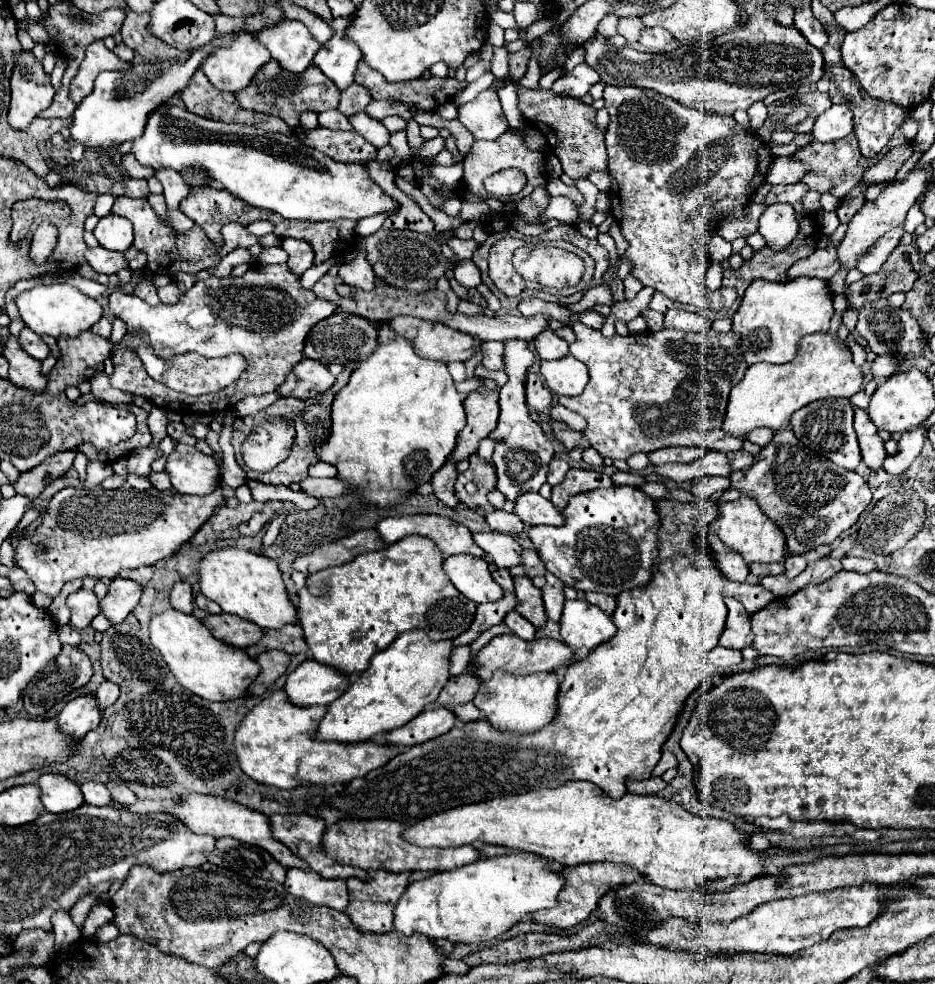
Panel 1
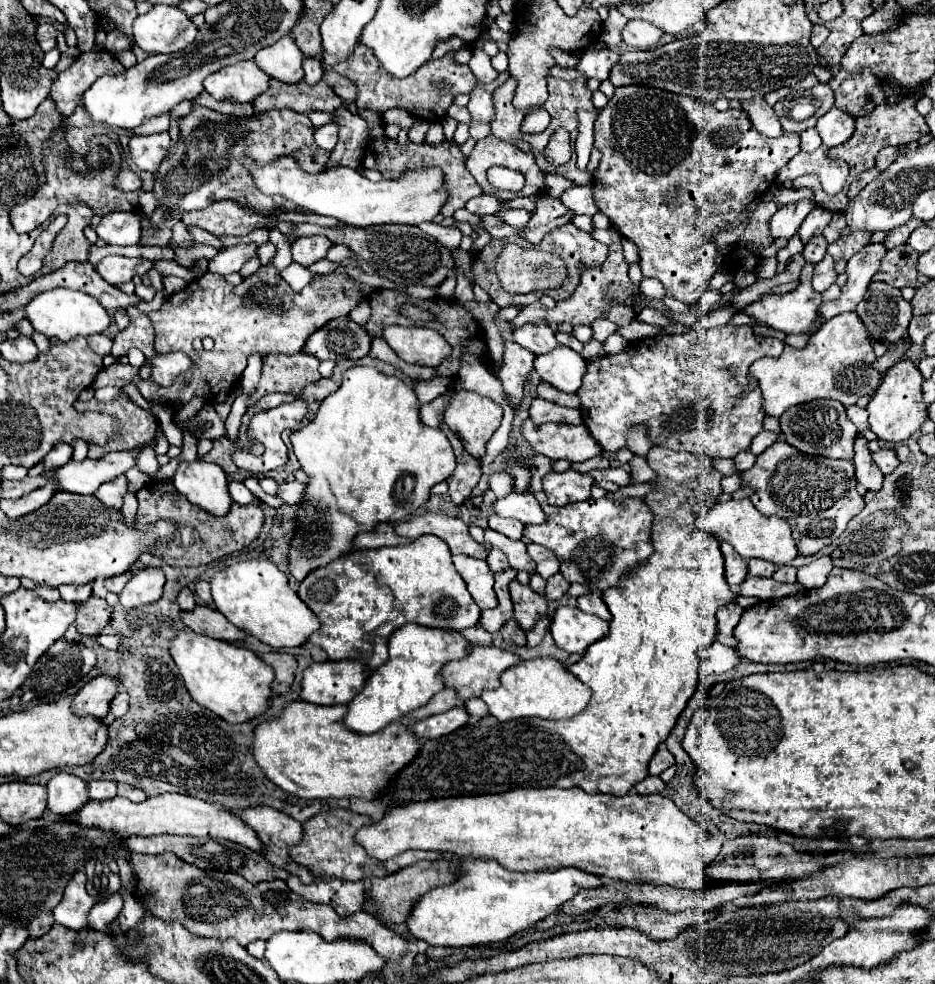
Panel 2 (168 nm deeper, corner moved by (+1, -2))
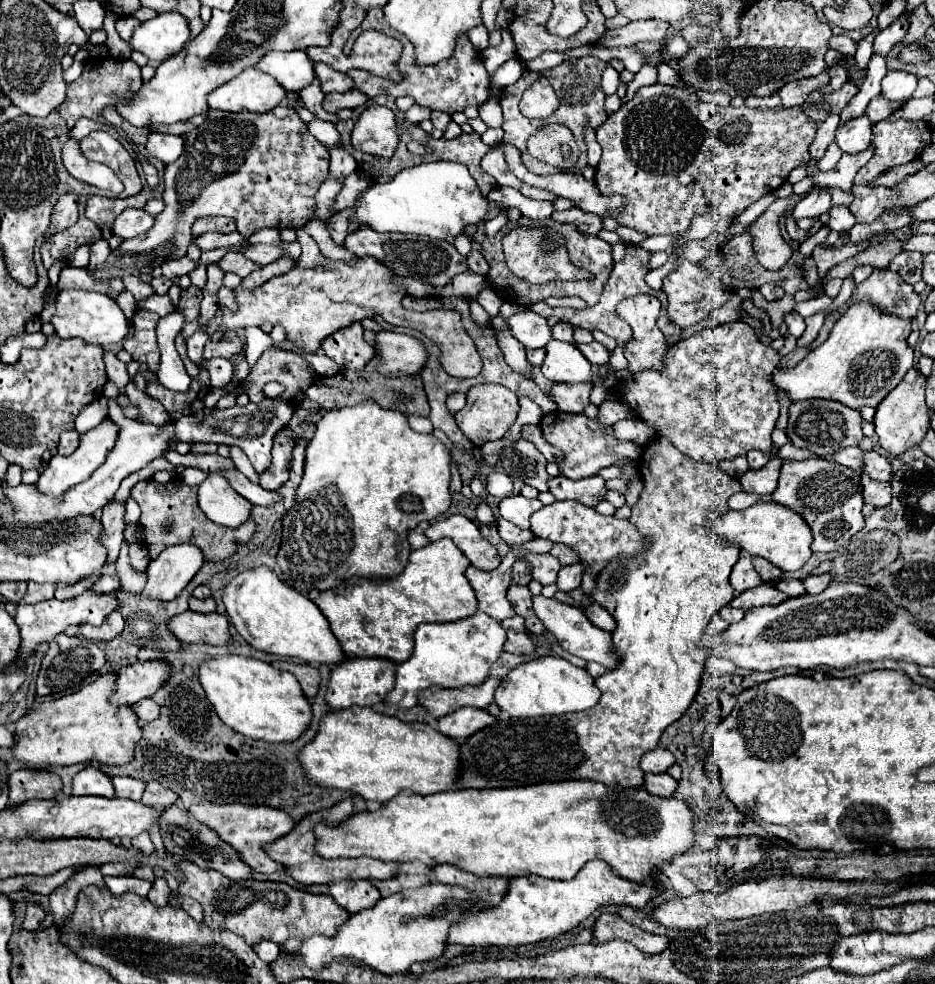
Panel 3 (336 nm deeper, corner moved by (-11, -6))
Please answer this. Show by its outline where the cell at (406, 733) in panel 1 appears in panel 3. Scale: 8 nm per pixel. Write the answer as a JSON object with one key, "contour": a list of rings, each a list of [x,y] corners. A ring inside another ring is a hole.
{"contour":[[[459,708],[453,714],[447,714],[443,718],[437,720],[437,730],[441,734],[447,734],[449,738],[457,738],[459,742],[469,738],[471,734],[475,734],[477,730],[483,730],[485,726],[493,724],[495,718],[487,712],[487,710],[479,710],[479,708]]]}

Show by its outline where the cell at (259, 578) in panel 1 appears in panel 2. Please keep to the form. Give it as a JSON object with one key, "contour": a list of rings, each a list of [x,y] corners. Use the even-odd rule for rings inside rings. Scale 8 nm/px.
{"contour":[[[271,560],[235,562],[211,578],[211,594],[217,610],[237,628],[253,634],[273,648],[301,646],[309,634],[319,630],[315,614],[289,588],[287,576]]]}

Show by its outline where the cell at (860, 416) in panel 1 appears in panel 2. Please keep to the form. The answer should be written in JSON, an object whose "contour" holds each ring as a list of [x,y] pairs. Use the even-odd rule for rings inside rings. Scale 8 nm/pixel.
{"contour":[[[857,434],[855,438],[855,476],[857,482],[865,488],[865,490],[879,490],[881,482],[883,482],[883,474],[879,474],[879,466],[875,466],[875,462],[871,462],[871,452],[867,448],[867,438],[863,434]]]}

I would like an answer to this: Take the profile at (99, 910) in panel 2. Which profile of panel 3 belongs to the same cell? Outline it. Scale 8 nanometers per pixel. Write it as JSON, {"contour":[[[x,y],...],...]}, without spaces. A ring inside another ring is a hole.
{"contour":[[[139,834],[139,838],[135,838],[135,840],[131,840],[131,844],[135,846],[135,848],[139,848],[143,854],[151,854],[153,850],[155,850],[155,846],[153,846],[153,842],[149,840],[149,834]]]}

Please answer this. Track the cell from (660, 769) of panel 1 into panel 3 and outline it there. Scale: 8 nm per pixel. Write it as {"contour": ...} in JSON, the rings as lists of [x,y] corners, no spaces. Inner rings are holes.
{"contour":[[[657,746],[655,750],[649,750],[647,754],[643,754],[643,760],[639,762],[641,770],[651,772],[651,774],[667,772],[667,768],[673,766],[673,764],[675,764],[675,756],[663,746]]]}

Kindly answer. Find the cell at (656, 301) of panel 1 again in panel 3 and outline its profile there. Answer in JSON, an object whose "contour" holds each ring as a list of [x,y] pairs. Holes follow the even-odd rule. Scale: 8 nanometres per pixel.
{"contour":[[[637,294],[635,298],[627,298],[617,306],[617,314],[621,320],[625,320],[633,328],[633,342],[625,346],[623,354],[629,362],[629,372],[637,374],[643,370],[661,370],[665,366],[665,352],[667,344],[663,334],[657,328],[657,318],[659,318],[659,300],[649,294]]]}

